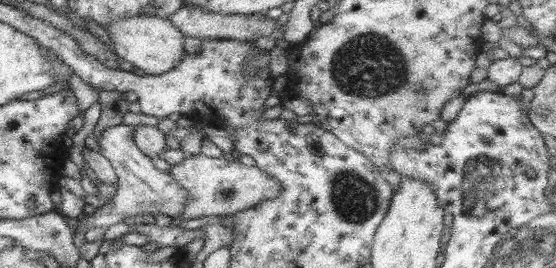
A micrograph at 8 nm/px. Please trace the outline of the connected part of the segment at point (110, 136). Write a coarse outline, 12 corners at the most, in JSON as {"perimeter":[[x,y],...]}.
{"perimeter":[[132,125],[96,142],[117,178],[116,194],[72,232],[124,218],[180,219],[187,193],[138,150]]}

